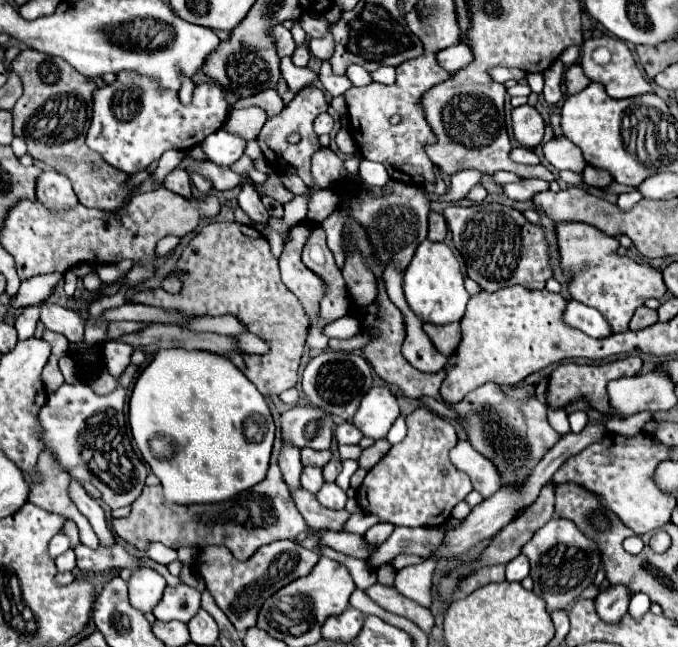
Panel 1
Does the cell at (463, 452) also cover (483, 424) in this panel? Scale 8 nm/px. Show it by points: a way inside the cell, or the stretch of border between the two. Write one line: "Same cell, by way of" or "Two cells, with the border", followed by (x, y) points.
Two cells, with the border (468, 441), (471, 443), (471, 446), (475, 447), (477, 452), (491, 460), (499, 469), (502, 476), (502, 485)

